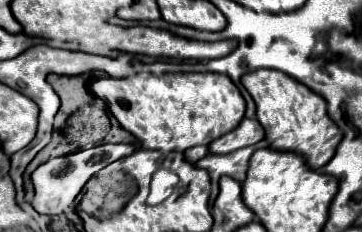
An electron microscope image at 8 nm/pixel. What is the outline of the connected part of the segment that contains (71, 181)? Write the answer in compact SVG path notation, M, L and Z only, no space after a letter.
M119 143L119 145L97 145L97 147L91 147L91 149L83 149L83 151L77 151L77 153L71 153L71 155L53 157L53 159L45 161L31 175L33 185L35 185L35 199L31 201L31 205L35 207L35 211L45 213L45 215L61 215L67 207L75 205L77 195L83 191L87 181L97 171L101 171L103 167L107 167L109 163L113 163L113 161L117 161L121 157L131 155L133 151L135 151L133 145L125 145L125 143Z

